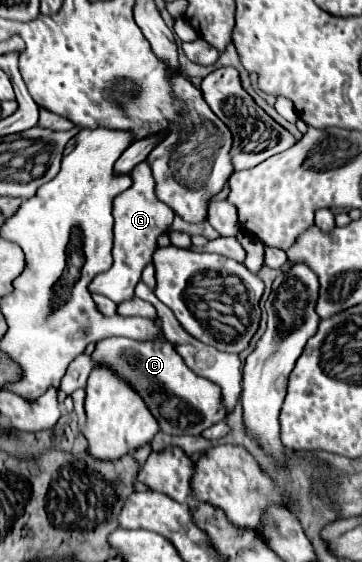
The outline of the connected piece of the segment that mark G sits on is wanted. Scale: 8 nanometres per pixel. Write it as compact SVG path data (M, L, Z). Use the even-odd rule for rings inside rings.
M147 162L137 164L129 172L133 186L127 188L123 194L119 194L113 202L113 218L115 218L115 244L113 244L113 266L97 274L93 282L89 284L91 294L101 294L113 300L115 304L121 304L125 300L133 298L133 290L137 282L141 280L143 268L151 262L153 252L157 250L157 238L159 234L167 232L173 222L173 210L169 210L157 196L155 196L155 180L149 170Z

